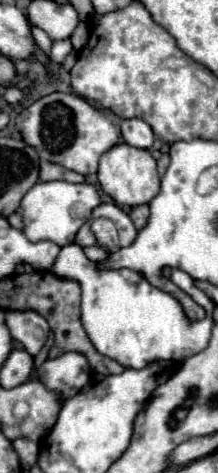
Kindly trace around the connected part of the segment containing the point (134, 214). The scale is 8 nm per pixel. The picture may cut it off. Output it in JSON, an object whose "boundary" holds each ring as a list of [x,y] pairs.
{"boundary":[[[144,204],[144,206],[136,206],[136,208],[130,210],[130,218],[132,218],[132,222],[134,222],[134,226],[136,226],[138,230],[142,230],[142,228],[146,226],[148,214],[150,214],[150,210],[148,210],[146,204]]]}

